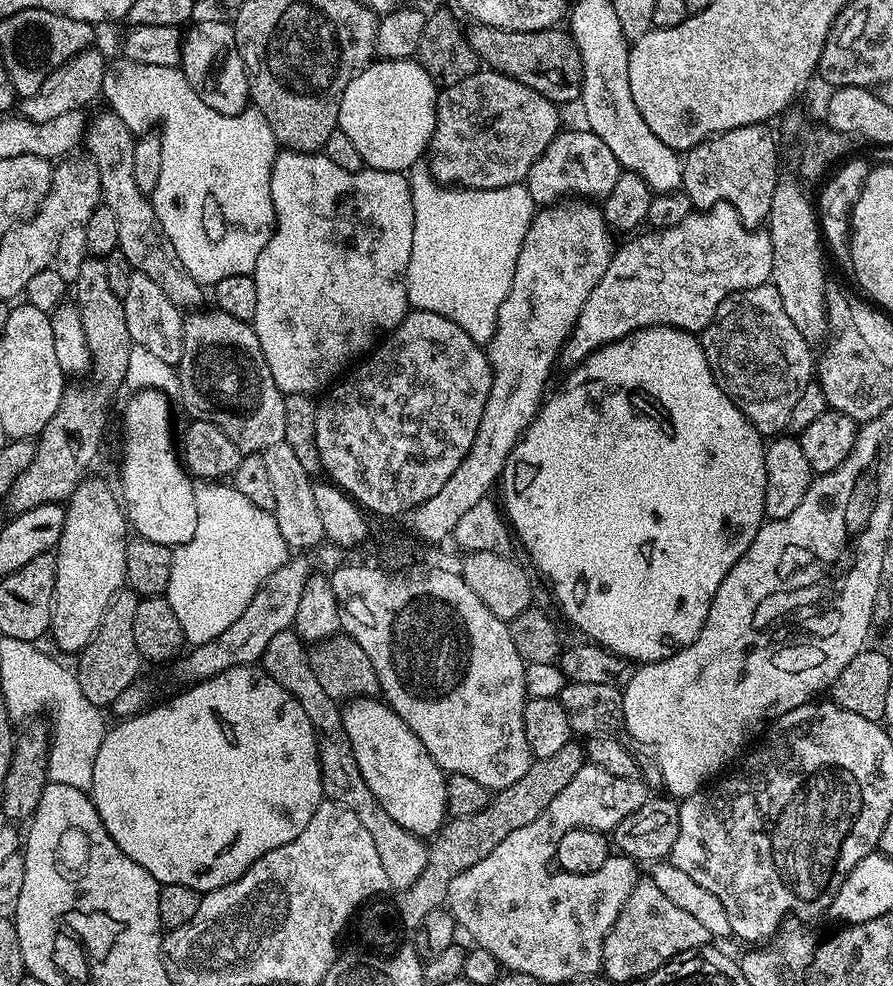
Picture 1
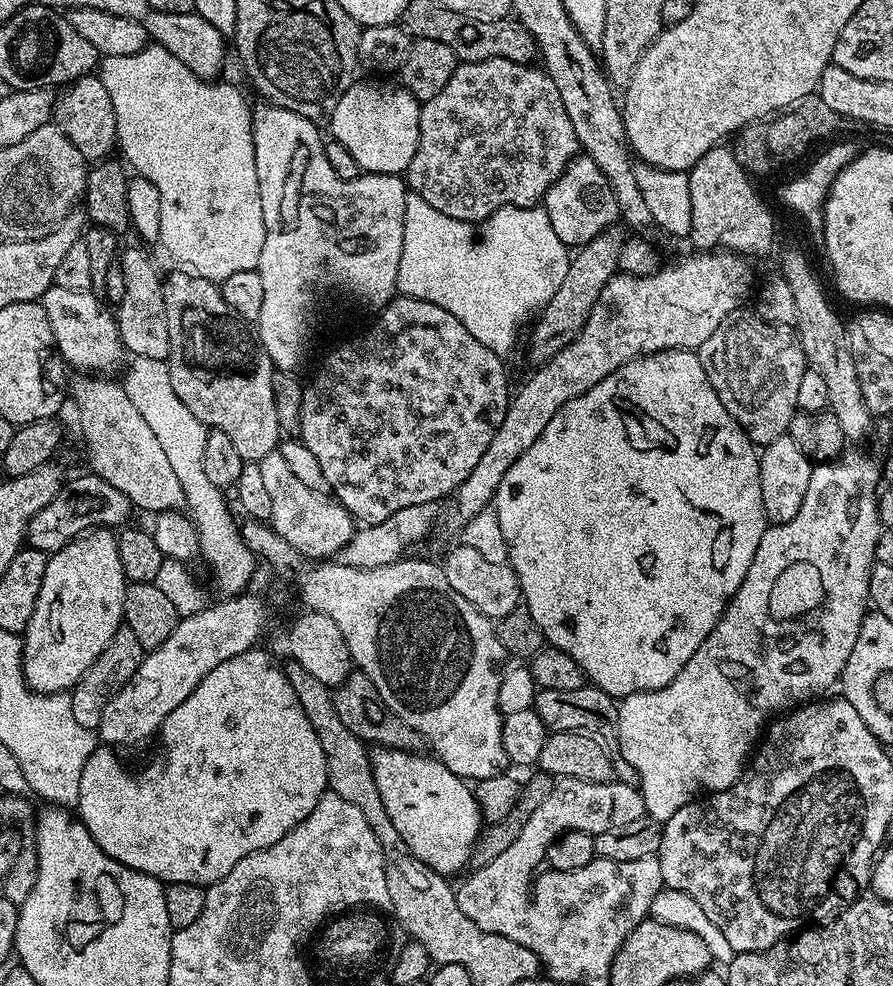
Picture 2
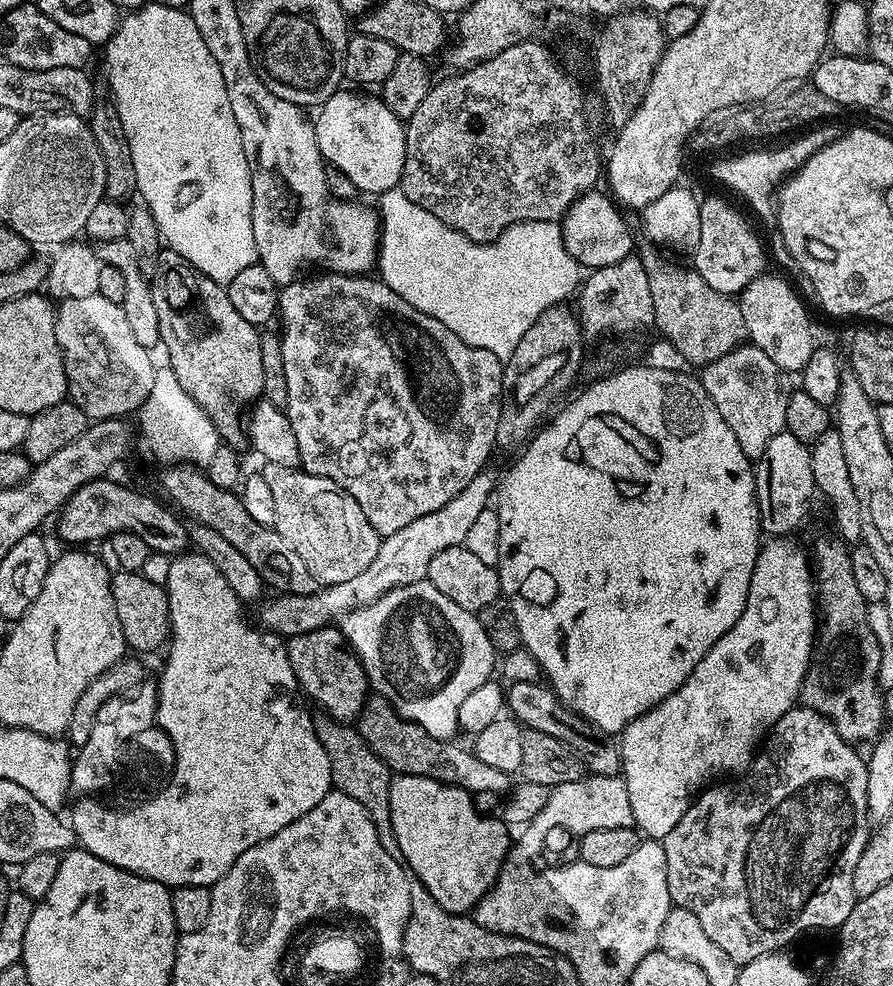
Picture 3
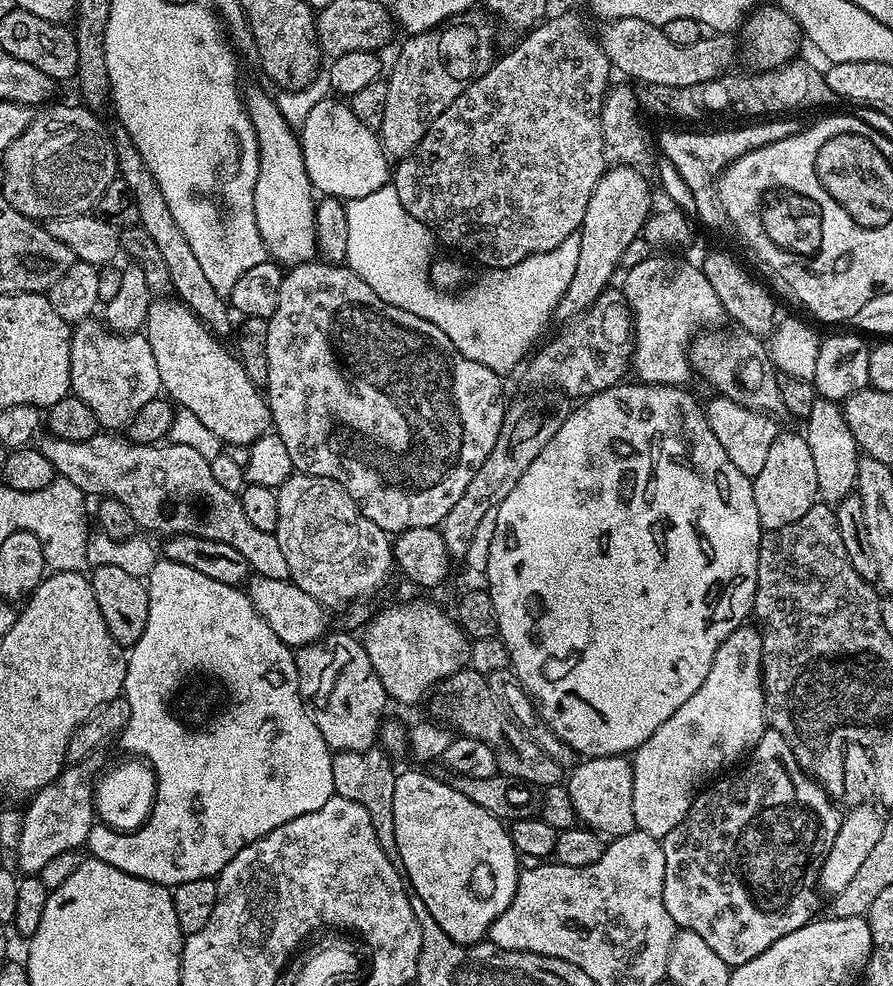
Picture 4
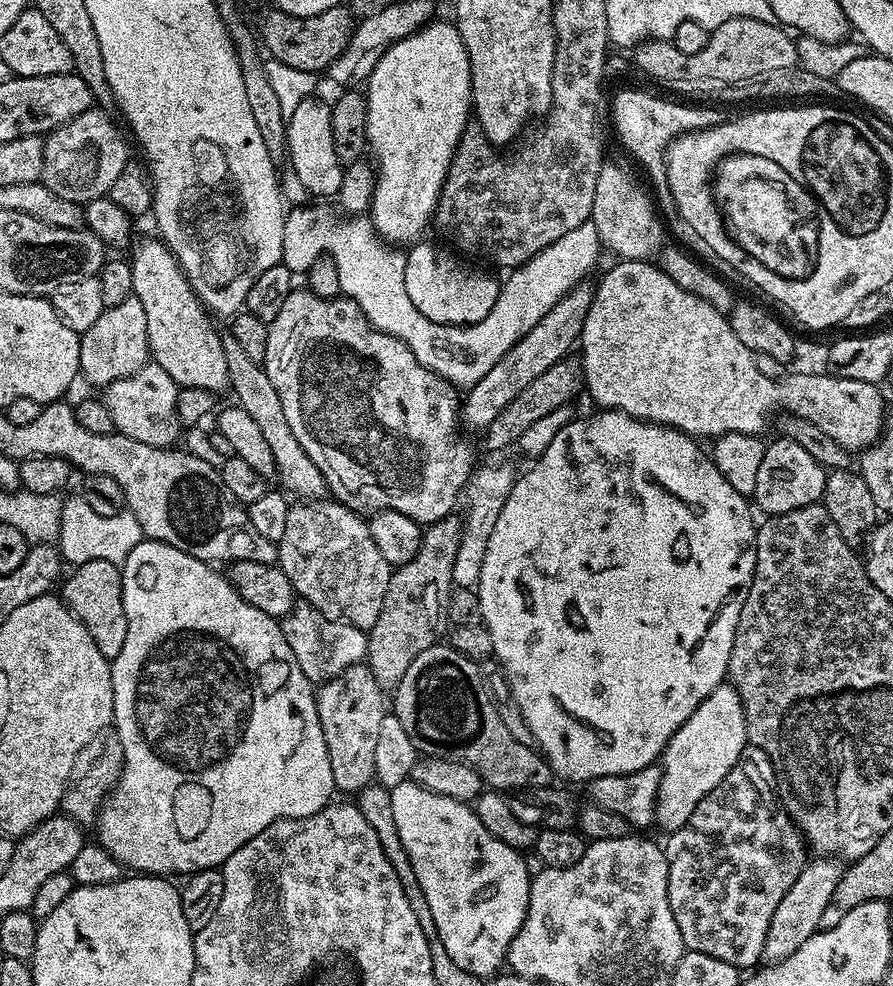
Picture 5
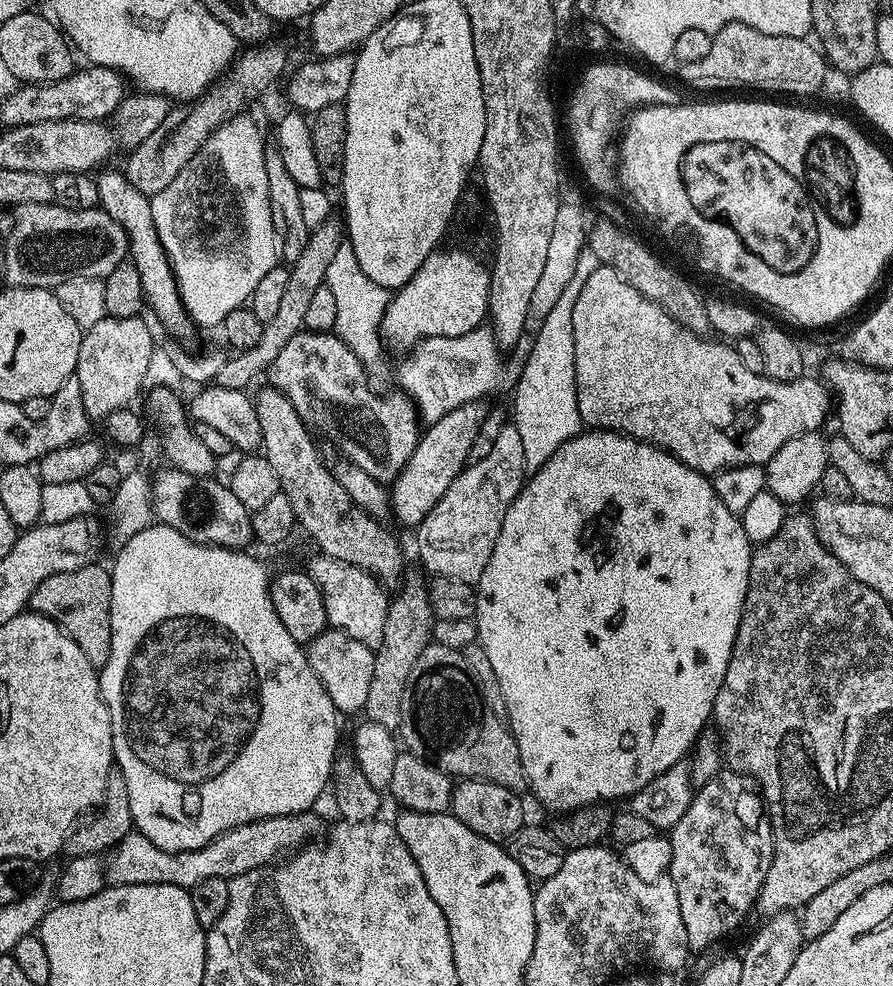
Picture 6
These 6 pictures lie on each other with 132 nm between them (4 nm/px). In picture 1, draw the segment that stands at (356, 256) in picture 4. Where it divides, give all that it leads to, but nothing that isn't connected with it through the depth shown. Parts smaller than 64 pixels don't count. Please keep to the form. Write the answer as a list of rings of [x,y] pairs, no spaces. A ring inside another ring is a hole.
[[[424,162],[412,167],[408,185],[414,202],[414,246],[410,250],[407,279],[409,305],[417,312],[442,314],[442,318],[458,322],[458,326],[462,326],[476,344],[487,345],[496,329],[498,310],[512,285],[518,254],[538,206],[523,183],[494,190],[445,186],[432,177]]]

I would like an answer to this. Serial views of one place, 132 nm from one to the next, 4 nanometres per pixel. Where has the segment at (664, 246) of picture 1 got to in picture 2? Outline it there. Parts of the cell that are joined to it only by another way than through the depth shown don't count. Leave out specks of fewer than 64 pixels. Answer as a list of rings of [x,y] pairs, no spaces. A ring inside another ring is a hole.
[[[692,250],[689,256],[680,256],[673,264],[657,267],[645,276],[617,274],[606,282],[590,318],[579,334],[558,354],[535,369],[536,373],[511,393],[506,418],[490,438],[486,454],[478,458],[478,466],[470,470],[466,482],[454,493],[456,512],[461,521],[474,518],[478,510],[495,501],[498,482],[534,446],[538,434],[546,430],[546,422],[578,394],[586,394],[606,374],[618,370],[626,362],[649,352],[686,348],[698,350],[730,313],[737,311],[748,295],[753,295],[752,268],[747,259],[727,250]]]

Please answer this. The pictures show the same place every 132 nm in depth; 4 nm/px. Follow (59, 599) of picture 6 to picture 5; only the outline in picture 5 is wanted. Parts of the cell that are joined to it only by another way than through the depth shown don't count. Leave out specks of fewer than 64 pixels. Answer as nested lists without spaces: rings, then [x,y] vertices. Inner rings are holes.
[[[86,562],[75,565],[72,573],[63,581],[64,605],[80,619],[82,626],[90,630],[90,638],[94,638],[94,646],[102,650],[102,654],[110,661],[122,650],[122,642],[126,642],[128,619],[126,606],[122,604],[122,574],[121,565],[114,562]]]

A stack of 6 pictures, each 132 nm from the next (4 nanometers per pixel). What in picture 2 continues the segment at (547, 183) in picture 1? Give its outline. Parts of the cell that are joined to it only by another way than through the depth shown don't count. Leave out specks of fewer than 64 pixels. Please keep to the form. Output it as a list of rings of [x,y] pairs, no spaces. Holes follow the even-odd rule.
[[[585,154],[572,157],[564,167],[563,174],[548,188],[542,206],[550,218],[550,226],[554,226],[554,234],[558,234],[565,246],[579,246],[590,242],[600,232],[613,227],[620,214],[614,190],[610,190],[610,182],[606,182],[606,174],[598,170],[598,162]]]

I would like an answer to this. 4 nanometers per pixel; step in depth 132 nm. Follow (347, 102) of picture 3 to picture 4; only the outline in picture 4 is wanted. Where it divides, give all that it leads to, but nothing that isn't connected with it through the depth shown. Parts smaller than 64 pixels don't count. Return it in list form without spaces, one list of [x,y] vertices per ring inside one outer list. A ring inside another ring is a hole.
[[[329,98],[318,102],[298,129],[298,135],[306,174],[320,196],[336,196],[347,202],[389,183],[390,157],[384,153],[379,135],[361,122],[343,99]]]

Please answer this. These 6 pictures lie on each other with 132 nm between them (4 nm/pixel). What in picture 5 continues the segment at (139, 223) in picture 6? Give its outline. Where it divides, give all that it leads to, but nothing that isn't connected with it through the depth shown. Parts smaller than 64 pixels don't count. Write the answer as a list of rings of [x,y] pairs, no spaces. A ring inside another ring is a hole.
[[[159,238],[135,241],[130,263],[134,274],[132,294],[142,302],[146,314],[146,334],[151,359],[180,388],[201,388],[217,394],[228,388],[226,354],[222,350],[221,333],[216,332],[209,315],[192,283],[180,269],[176,255]]]

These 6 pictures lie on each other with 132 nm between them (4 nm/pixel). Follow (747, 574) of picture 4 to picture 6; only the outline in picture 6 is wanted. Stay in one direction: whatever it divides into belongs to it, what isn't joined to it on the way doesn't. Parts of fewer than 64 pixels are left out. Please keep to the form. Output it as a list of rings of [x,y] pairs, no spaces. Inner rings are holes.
[[[611,430],[581,431],[580,435],[570,438],[562,446],[558,446],[558,450],[554,450],[554,454],[550,454],[548,461],[537,472],[531,473],[525,479],[524,487],[514,498],[510,510],[506,510],[506,518],[502,518],[502,530],[498,534],[498,542],[494,542],[494,554],[490,554],[490,562],[486,562],[486,570],[482,570],[480,579],[474,585],[476,590],[474,619],[478,643],[486,650],[486,658],[490,658],[490,666],[494,666],[494,674],[500,683],[502,698],[506,702],[506,723],[518,746],[518,754],[522,758],[522,766],[528,779],[528,788],[536,795],[538,803],[545,804],[552,814],[571,814],[578,808],[584,808],[587,804],[613,802],[612,800],[627,801],[635,792],[642,790],[642,786],[646,786],[646,782],[658,778],[658,774],[670,770],[670,766],[674,766],[674,762],[685,759],[693,751],[696,739],[709,727],[710,721],[713,719],[712,707],[718,698],[722,678],[726,678],[726,666],[730,662],[734,638],[738,634],[738,626],[740,625],[740,615],[744,609],[744,599],[748,593],[753,551],[754,545],[749,540],[739,515],[726,510],[726,506],[722,506],[722,498],[718,498],[711,479],[705,473],[686,466],[677,456],[672,456],[664,449],[655,448],[644,440],[634,439],[633,436],[624,436],[620,432]]]

